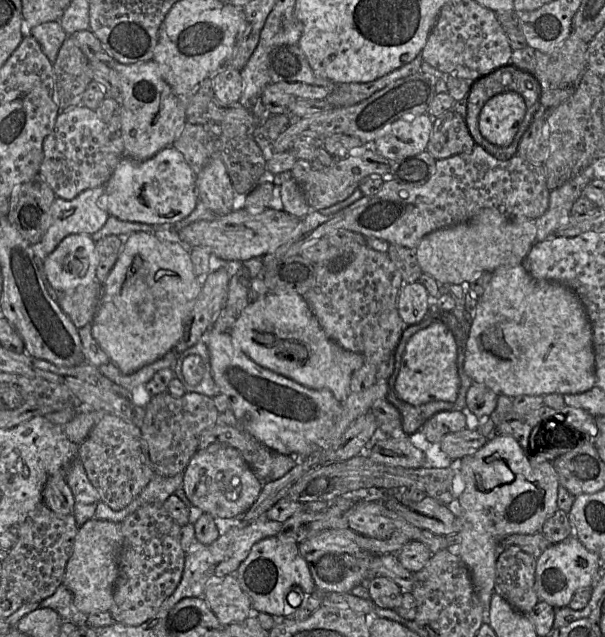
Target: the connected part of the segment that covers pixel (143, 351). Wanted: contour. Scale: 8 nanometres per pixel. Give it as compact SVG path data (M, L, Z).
M144 231L131 233L122 243L116 263L102 283L99 305L91 323L92 336L122 373L134 373L174 350L201 289L202 278L195 274L190 249L182 241L162 240Z

